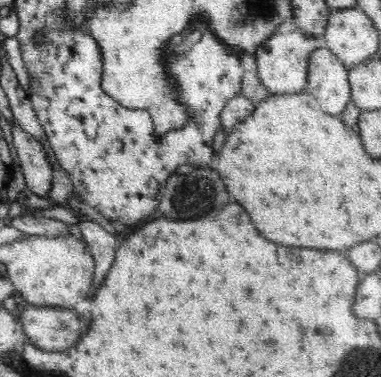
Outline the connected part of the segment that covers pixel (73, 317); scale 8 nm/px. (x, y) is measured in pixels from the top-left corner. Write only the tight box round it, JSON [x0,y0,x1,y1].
[17,301,83,352]

